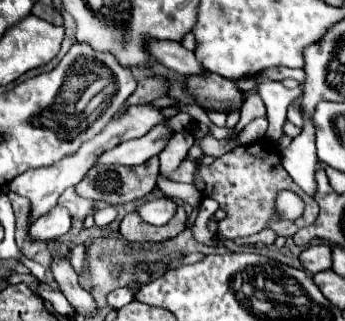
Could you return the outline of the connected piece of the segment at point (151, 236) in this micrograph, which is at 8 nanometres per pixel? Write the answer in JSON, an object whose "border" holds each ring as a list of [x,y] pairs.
{"border":[[[179,208],[177,216],[171,222],[167,222],[165,226],[151,226],[147,222],[143,222],[137,212],[129,212],[121,220],[119,232],[127,240],[137,240],[137,242],[151,242],[153,240],[153,242],[161,242],[161,240],[169,240],[169,238],[177,236],[179,232],[183,232],[185,230],[185,222],[187,222],[187,214],[185,214],[183,208]]]}

